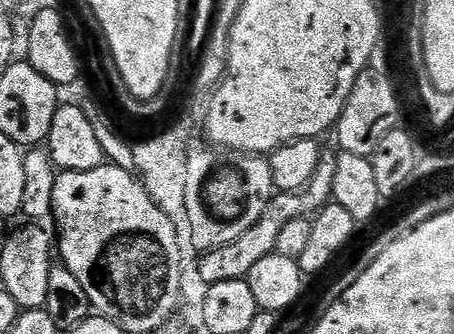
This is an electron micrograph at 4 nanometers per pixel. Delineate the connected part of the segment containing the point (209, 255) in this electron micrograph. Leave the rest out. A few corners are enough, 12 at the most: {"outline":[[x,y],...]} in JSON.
{"outline":[[321,153],[306,190],[273,193],[250,232],[199,255],[209,287],[247,279],[290,220],[332,202],[335,153]]}

